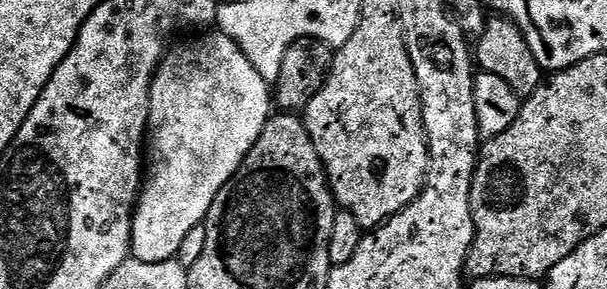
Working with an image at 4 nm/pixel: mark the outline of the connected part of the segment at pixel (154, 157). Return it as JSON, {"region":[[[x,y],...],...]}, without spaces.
{"region":[[[207,31],[192,37],[195,37],[192,41],[180,40],[168,52],[151,84],[145,138],[145,157],[149,164],[131,229],[131,251],[136,261],[161,263],[178,254],[185,235],[189,235],[193,227],[206,222],[213,199],[217,199],[221,187],[225,187],[241,168],[245,155],[249,155],[273,113],[273,93],[269,83],[257,75],[257,67],[245,59],[245,51],[241,51],[229,35]]]}

